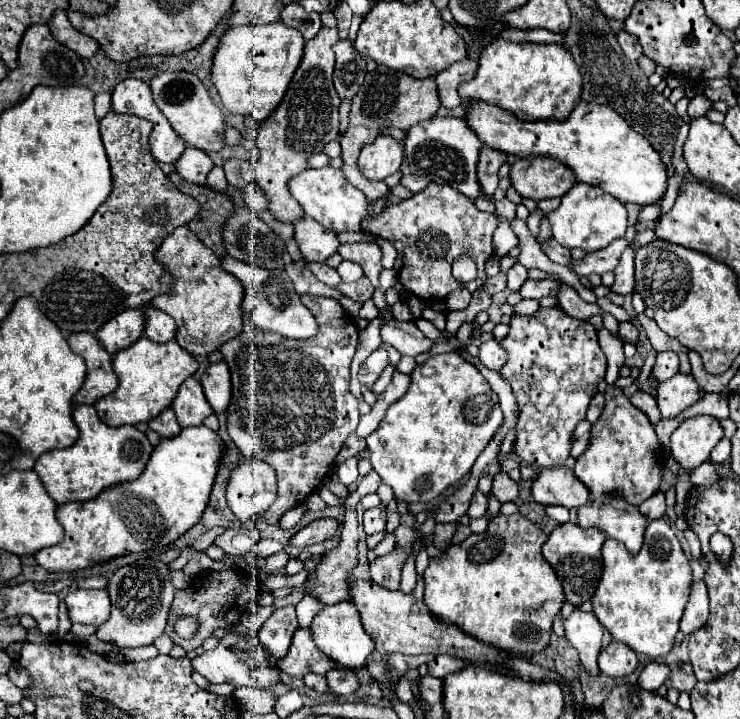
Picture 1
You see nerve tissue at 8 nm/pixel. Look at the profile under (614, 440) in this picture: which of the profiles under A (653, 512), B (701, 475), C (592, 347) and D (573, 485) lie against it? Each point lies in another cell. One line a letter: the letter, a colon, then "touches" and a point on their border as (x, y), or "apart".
A: touches (649, 497)
B: apart
C: touches (603, 352)
D: touches (583, 484)

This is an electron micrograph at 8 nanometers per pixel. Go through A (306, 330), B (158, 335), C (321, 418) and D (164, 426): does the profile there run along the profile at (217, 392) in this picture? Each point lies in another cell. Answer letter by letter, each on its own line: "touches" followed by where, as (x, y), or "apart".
A: apart
B: apart
C: touches (230, 383)
D: apart

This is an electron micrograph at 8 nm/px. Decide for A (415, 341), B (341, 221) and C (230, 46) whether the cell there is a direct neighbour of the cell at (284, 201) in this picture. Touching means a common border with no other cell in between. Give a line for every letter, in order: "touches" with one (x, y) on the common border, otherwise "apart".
A: apart
B: touches (293, 195)
C: touches (287, 87)

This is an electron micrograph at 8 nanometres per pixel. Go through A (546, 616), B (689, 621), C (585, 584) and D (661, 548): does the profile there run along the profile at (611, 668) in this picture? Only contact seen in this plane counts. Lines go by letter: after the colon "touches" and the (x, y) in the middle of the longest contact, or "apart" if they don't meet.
A: apart
B: apart
C: apart
D: touches (626, 645)

